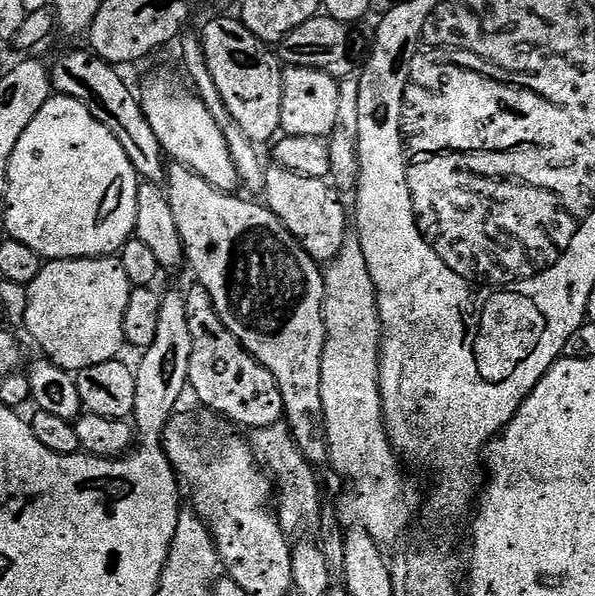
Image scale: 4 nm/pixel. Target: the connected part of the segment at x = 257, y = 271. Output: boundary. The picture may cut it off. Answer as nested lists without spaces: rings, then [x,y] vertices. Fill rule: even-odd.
[[[172,162],[166,168],[165,192],[174,214],[175,225],[178,226],[180,239],[183,241],[187,265],[189,263],[196,277],[194,280],[211,293],[215,313],[219,313],[223,325],[227,325],[229,332],[241,342],[247,351],[253,354],[255,361],[259,361],[259,365],[263,365],[263,369],[267,369],[267,373],[271,373],[271,377],[275,377],[275,385],[279,385],[279,393],[283,393],[283,409],[285,410],[283,422],[289,429],[289,435],[293,438],[294,445],[301,450],[303,458],[314,468],[320,469],[321,466],[326,466],[329,463],[329,438],[325,428],[323,389],[321,388],[323,349],[325,348],[325,277],[322,268],[305,252],[303,245],[299,245],[299,241],[295,241],[295,237],[291,237],[291,233],[283,225],[283,221],[279,221],[279,217],[275,217],[275,213],[271,213],[268,207],[260,202],[257,204],[252,203],[249,199],[240,199],[240,194],[215,189],[214,186],[208,185],[203,177],[199,177],[186,166]]]

